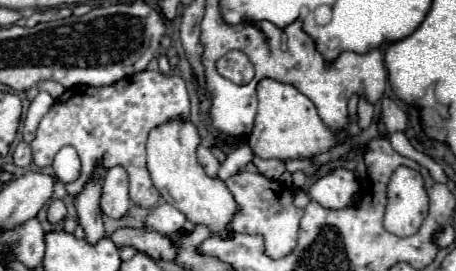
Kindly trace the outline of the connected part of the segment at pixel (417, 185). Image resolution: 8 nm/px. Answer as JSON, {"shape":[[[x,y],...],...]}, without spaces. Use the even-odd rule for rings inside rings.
{"shape":[[[398,167],[390,177],[386,193],[384,229],[398,237],[414,235],[428,215],[428,195],[422,175],[410,167]]]}

